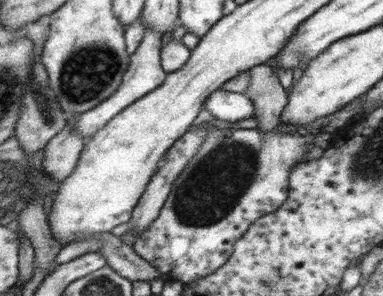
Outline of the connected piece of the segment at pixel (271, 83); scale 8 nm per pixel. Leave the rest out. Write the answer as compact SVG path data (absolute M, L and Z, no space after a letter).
M267 63L251 67L248 71L252 79L244 92L255 104L254 117L257 119L257 128L268 133L281 127L280 116L289 96L279 79L272 75L272 70Z

